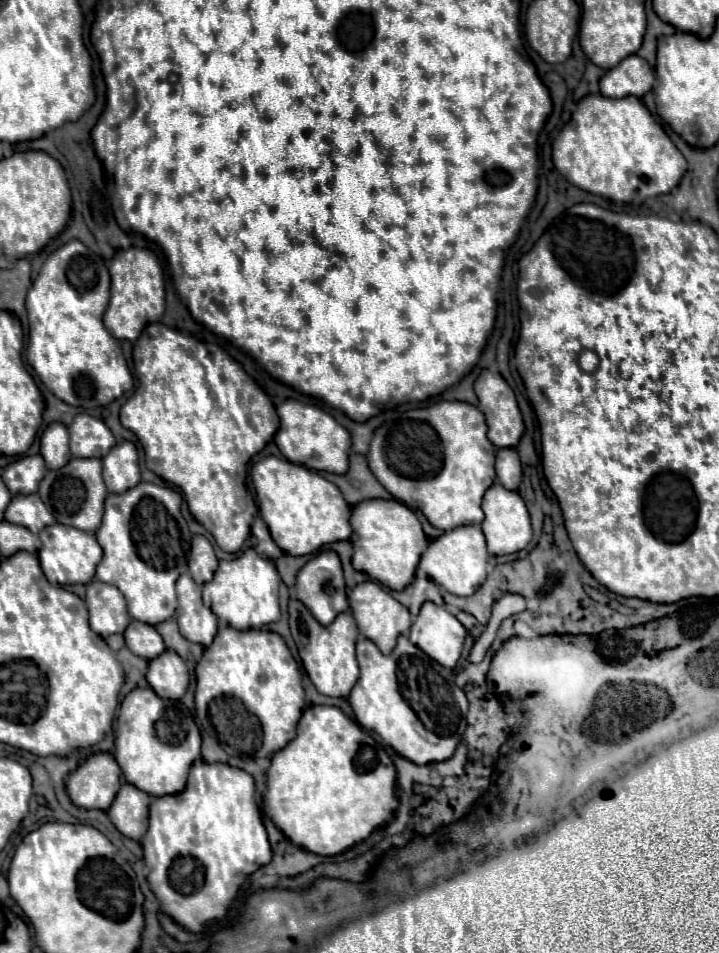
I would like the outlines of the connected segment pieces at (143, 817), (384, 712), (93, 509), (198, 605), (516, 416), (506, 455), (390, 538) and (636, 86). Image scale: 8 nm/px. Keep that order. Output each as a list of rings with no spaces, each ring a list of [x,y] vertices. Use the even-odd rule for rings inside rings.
[[[125,783],[121,785],[113,805],[107,809],[107,815],[119,833],[133,841],[139,841],[147,833],[149,803],[151,797],[145,791],[139,791],[137,787]]]
[[[359,639],[357,641],[357,661],[359,661],[361,677],[349,695],[349,703],[353,707],[353,713],[355,713],[355,719],[359,721],[359,725],[365,729],[377,731],[381,735],[381,739],[385,741],[385,745],[393,747],[401,757],[405,757],[417,765],[427,765],[427,763],[437,763],[437,761],[449,759],[459,743],[459,737],[453,735],[447,741],[439,739],[441,741],[439,743],[423,727],[423,723],[417,719],[413,709],[401,697],[397,673],[395,673],[395,667],[397,667],[395,655],[393,653],[383,655],[375,643],[371,643],[369,639]]]
[[[71,459],[63,469],[47,471],[43,483],[39,485],[39,497],[43,499],[43,503],[47,503],[59,523],[79,527],[87,533],[95,533],[103,517],[103,501],[107,497],[107,487],[101,477],[101,461]]]
[[[183,573],[177,579],[177,625],[181,635],[199,643],[201,647],[209,647],[217,633],[217,617],[211,609],[207,609],[201,601],[201,585],[197,585],[189,573]]]
[[[481,371],[475,381],[479,407],[487,419],[487,437],[495,447],[517,447],[523,435],[523,419],[515,393],[507,381],[493,371]]]
[[[497,449],[497,483],[507,487],[509,491],[517,491],[521,483],[521,461],[515,449]]]
[[[367,499],[353,507],[351,527],[353,567],[393,591],[403,591],[413,581],[419,557],[427,549],[427,537],[417,515],[399,501]]]
[[[629,55],[617,67],[609,69],[601,79],[601,93],[611,99],[623,99],[627,95],[643,97],[653,89],[655,73],[645,59]]]

